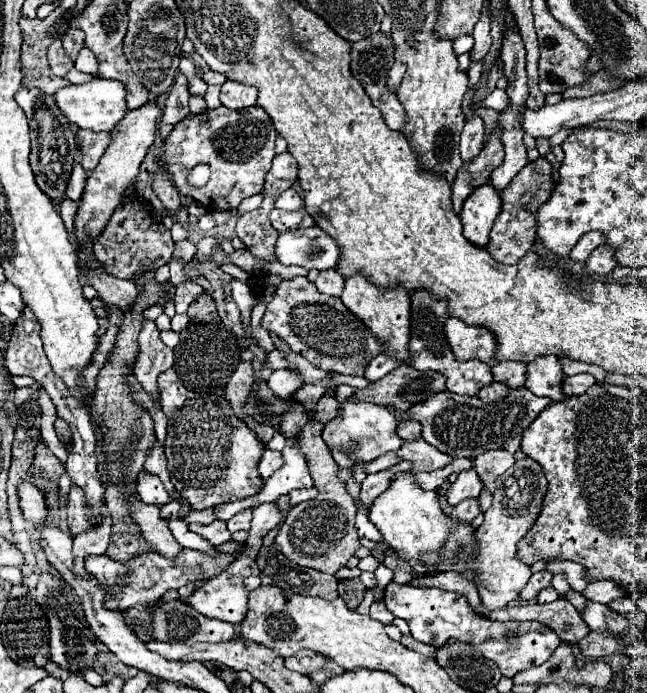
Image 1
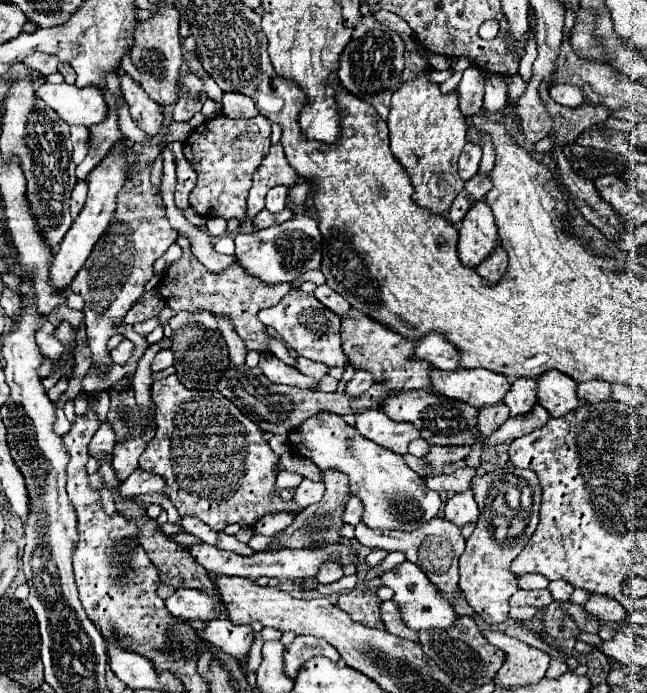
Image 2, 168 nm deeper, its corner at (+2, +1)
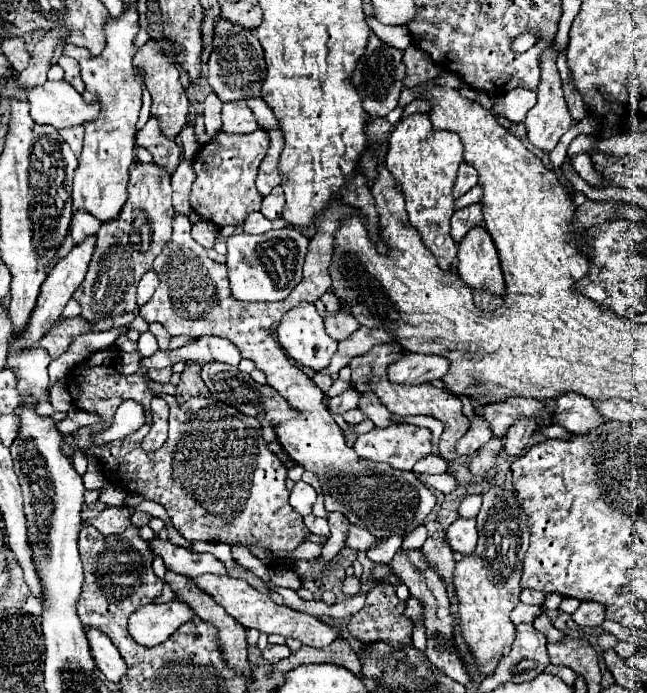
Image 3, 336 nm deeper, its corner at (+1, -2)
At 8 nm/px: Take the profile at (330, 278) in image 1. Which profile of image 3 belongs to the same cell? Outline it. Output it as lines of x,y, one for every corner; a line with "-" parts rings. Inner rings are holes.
338,308
336,312
324,310
324,324
326,324
326,332
328,332
334,340
338,340
338,342
344,340
344,338
348,338
354,330
360,328
358,320
356,320
352,314
344,312
342,308

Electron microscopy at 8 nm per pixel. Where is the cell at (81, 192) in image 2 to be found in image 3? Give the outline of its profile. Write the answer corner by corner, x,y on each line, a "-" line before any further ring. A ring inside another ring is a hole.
76,210
76,212
74,212
74,218
72,218
72,224
70,224
70,236
72,236
72,240
78,244
78,242
82,242
86,236
96,234
98,228
100,228
100,222
98,222
92,214
88,214
88,212
84,212
84,210

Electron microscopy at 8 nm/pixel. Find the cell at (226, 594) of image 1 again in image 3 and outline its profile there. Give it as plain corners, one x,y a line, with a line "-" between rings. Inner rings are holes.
182,600
150,604
138,608
130,616
128,630
136,642
142,642
142,646
156,646
158,642
164,642
170,634
174,634
174,630
190,618
194,618
194,610

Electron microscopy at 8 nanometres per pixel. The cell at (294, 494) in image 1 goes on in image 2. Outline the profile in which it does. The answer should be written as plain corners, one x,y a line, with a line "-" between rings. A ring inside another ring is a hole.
303,479
301,485
297,487
295,491
295,497
293,501
301,507
309,507
313,503
319,503
321,497
325,493
325,485
323,483
315,483
315,481
309,481
309,479

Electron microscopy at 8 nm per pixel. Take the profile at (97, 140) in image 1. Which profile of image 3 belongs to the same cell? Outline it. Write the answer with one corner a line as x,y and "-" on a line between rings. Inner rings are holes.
84,126
68,128
68,130
62,130
60,134
62,134
62,138
68,142
68,146
72,148
72,152
74,152
76,156
80,156
80,152
82,152
82,138
84,138

